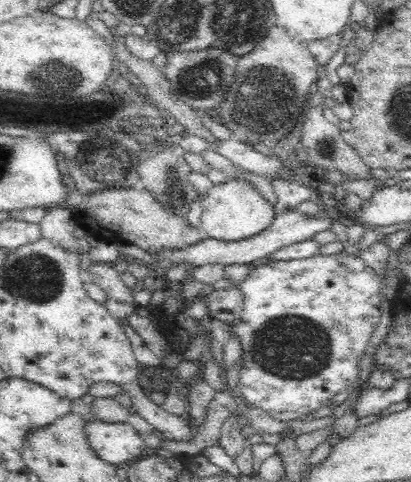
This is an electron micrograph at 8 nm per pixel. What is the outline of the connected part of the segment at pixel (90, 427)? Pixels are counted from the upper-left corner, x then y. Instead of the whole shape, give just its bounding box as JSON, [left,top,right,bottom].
[85,420,146,465]

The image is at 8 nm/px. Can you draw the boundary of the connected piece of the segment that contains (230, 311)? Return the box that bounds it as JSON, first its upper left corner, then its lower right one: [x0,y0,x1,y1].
[206,286,243,325]

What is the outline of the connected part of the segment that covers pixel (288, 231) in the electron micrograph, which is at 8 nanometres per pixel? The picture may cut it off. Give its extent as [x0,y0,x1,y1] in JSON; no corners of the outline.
[153,209,332,278]

